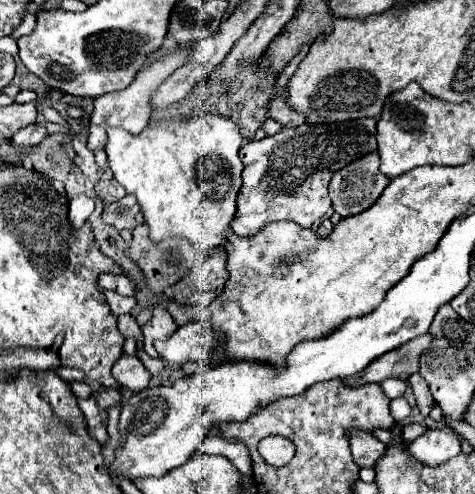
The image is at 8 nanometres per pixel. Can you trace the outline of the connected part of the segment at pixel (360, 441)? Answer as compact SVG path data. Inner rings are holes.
M350 432L350 452L354 462L362 466L374 466L376 460L386 452L386 444L376 440L370 432Z

